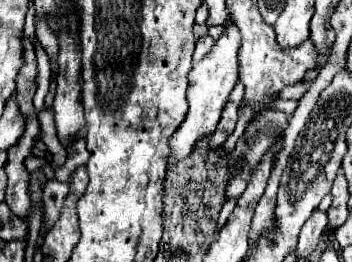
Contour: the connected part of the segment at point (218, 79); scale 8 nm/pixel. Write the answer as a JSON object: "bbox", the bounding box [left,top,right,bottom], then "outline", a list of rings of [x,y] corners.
{"bbox":[168,22,240,168],"outline":[[[226,22],[226,32],[216,40],[212,52],[208,52],[208,56],[204,56],[204,60],[200,60],[198,64],[194,64],[194,68],[190,70],[190,86],[186,92],[188,98],[188,114],[186,120],[180,124],[178,132],[174,132],[168,140],[170,146],[170,154],[168,154],[168,168],[172,168],[174,164],[178,164],[180,160],[186,160],[194,150],[196,144],[210,136],[220,120],[222,108],[228,102],[228,96],[234,88],[234,84],[238,82],[238,50],[240,50],[240,32],[234,24]]]}

